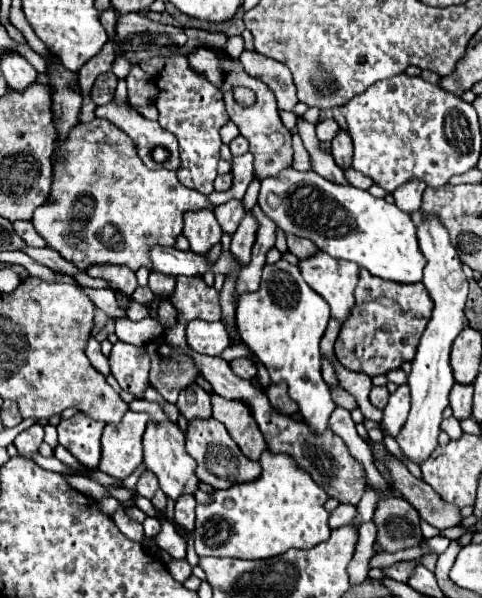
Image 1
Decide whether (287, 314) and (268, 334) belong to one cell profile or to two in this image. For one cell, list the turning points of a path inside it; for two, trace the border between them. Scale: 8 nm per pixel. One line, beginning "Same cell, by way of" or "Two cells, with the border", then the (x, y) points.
Same cell, by way of (276, 334)

